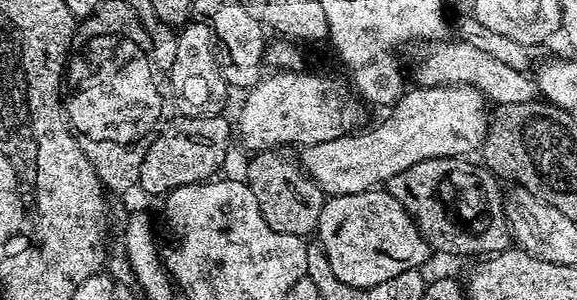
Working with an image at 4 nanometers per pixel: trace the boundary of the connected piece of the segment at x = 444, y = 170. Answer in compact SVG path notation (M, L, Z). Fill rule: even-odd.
M462 156L432 158L411 164L411 168L391 176L387 189L417 221L421 235L434 251L481 254L477 256L500 254L511 246L511 222L507 214L505 218L505 206L501 203L502 183L488 166L480 161L469 161L473 160Z

